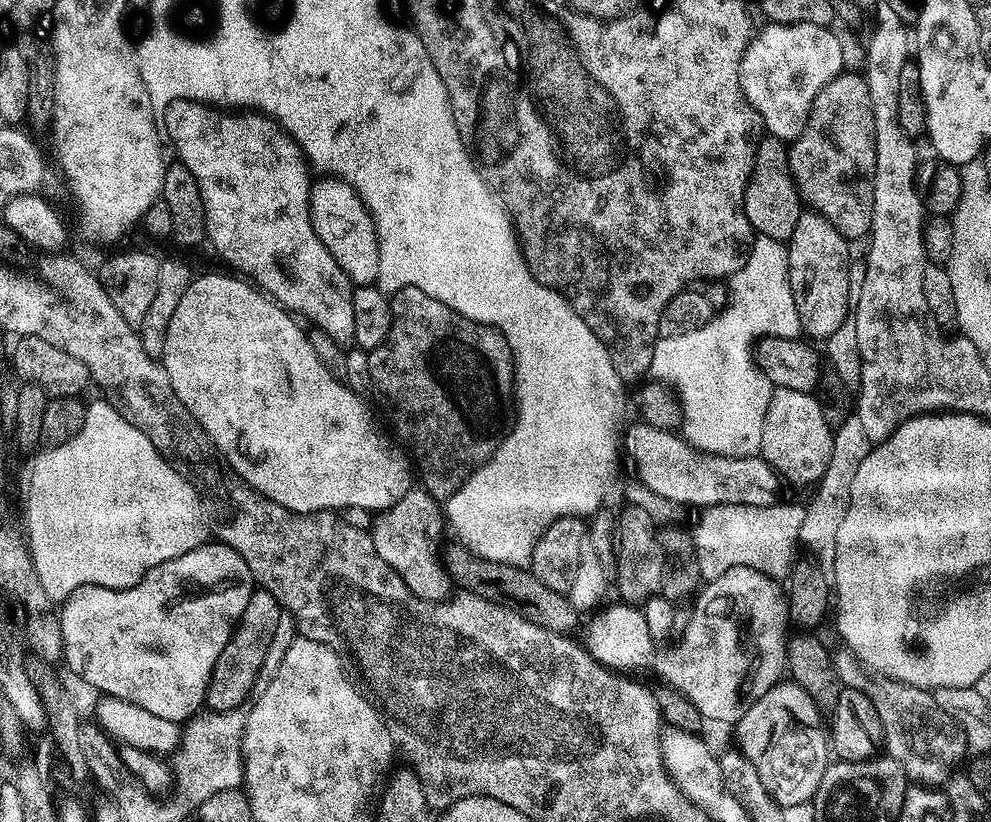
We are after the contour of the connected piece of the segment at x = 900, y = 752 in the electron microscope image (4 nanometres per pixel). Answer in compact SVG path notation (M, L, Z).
M833 655L834 670L843 687L858 690L874 702L878 722L882 722L883 747L888 748L887 755L901 764L909 781L924 786L943 785L953 775L955 768L952 767L960 759L963 761L964 752L969 751L964 732L956 724L956 719L942 710L938 702L934 702L929 689L910 686L901 680L889 680L887 676L869 674L855 656L843 655Z

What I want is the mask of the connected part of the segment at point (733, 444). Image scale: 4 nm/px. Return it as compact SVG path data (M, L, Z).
M756 236L752 241L750 254L746 258L746 266L742 266L742 270L738 270L730 277L727 287L728 305L722 311L715 313L712 321L698 330L690 330L690 334L677 335L680 340L688 340L688 348L680 348L684 356L676 356L680 364L672 368L672 356L668 356L668 364L660 368L660 364L656 364L656 359L651 357L648 370L659 381L672 383L678 391L679 400L683 406L682 435L689 444L710 454L754 456L760 451L762 426L766 422L766 410L770 406L774 387L756 369L756 362L752 358L754 341L761 336L795 340L802 332L798 306L794 306L794 294L790 294L787 243L774 238Z

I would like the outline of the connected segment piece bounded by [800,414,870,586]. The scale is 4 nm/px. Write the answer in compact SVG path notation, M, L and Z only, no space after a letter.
M851 415L848 420L848 444L850 448L833 447L830 464L826 474L823 475L816 486L818 494L813 498L811 504L805 507L800 541L812 549L811 555L816 560L825 581L830 586L834 585L834 558L837 556L837 540L839 527L849 509L851 483L854 482L854 475L858 472L858 466L862 464L870 447L870 441L866 438L862 429L862 422L856 415Z

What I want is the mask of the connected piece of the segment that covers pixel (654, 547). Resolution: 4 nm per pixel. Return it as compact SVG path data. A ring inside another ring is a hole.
M632 504L624 508L616 516L616 574L614 583L621 601L633 606L643 605L643 600L648 600L659 593L662 586L662 574L664 573L664 551L660 545L658 524L652 521L652 516L644 508Z

